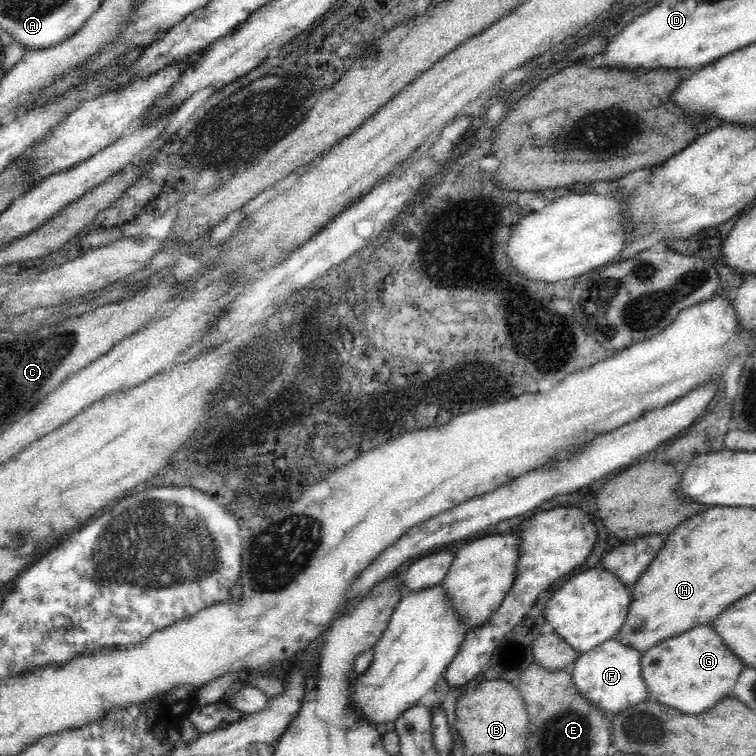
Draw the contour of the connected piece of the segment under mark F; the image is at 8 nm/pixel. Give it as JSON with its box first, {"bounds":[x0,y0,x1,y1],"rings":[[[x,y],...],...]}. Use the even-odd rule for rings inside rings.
{"bounds":[569,638,649,718],"rings":[[[612,638],[594,647],[594,650],[578,655],[577,660],[569,667],[577,693],[609,718],[642,704],[642,701],[648,700],[649,693],[641,676],[641,654],[628,644]]]}

